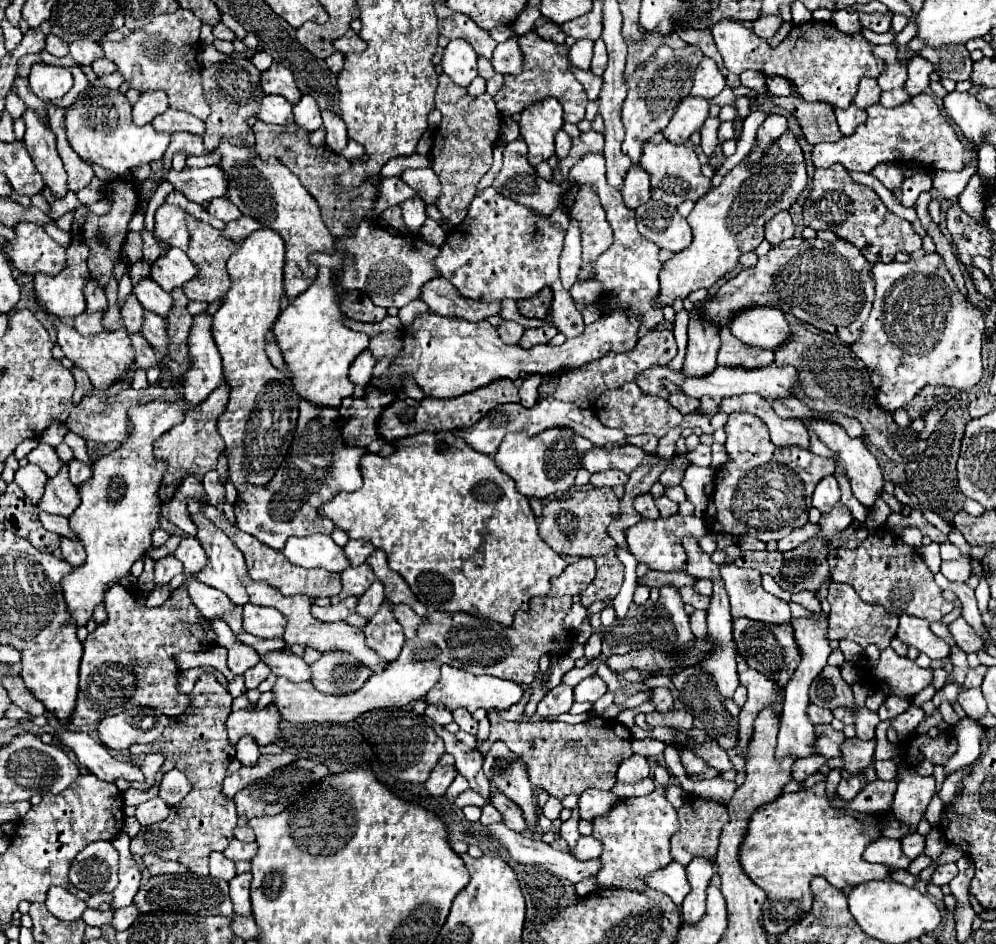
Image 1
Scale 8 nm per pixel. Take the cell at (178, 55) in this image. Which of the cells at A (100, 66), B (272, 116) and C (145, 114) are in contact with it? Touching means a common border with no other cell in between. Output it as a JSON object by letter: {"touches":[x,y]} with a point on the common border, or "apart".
{"A":{"touches":[112,60]},"B":"apart","C":{"touches":[162,90]}}

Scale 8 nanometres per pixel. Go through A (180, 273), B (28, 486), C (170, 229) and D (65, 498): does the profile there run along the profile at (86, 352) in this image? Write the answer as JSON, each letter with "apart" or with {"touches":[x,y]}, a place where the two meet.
{"A":"apart","B":"apart","C":"apart","D":"apart"}

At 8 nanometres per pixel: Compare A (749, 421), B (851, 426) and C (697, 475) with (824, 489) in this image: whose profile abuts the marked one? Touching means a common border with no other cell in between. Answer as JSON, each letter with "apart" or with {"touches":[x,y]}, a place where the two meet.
{"A":{"touches":[815,487]},"B":"apart","C":"apart"}

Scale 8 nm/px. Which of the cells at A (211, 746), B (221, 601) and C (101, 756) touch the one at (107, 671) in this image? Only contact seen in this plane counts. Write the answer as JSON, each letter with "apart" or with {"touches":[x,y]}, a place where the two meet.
{"A":{"touches":[185,710]},"B":{"touches":[195,605]},"C":{"touches":[73,728]}}

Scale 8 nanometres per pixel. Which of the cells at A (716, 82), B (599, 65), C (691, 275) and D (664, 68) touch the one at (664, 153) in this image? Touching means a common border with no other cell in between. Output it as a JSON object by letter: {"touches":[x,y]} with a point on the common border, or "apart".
{"A":"apart","B":"apart","C":{"touches":[704,195]},"D":{"touches":[641,151]}}

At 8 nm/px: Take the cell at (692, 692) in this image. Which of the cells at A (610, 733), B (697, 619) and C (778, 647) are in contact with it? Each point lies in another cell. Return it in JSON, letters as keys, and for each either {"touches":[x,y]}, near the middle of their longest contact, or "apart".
{"A":"apart","B":{"touches":[706,622]},"C":{"touches":[732,635]}}

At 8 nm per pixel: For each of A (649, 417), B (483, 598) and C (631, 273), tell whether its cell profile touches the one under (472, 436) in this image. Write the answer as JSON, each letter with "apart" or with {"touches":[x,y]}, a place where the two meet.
{"A":{"touches":[607,426]},"B":{"touches":[471,446]},"C":{"touches":[544,399]}}

